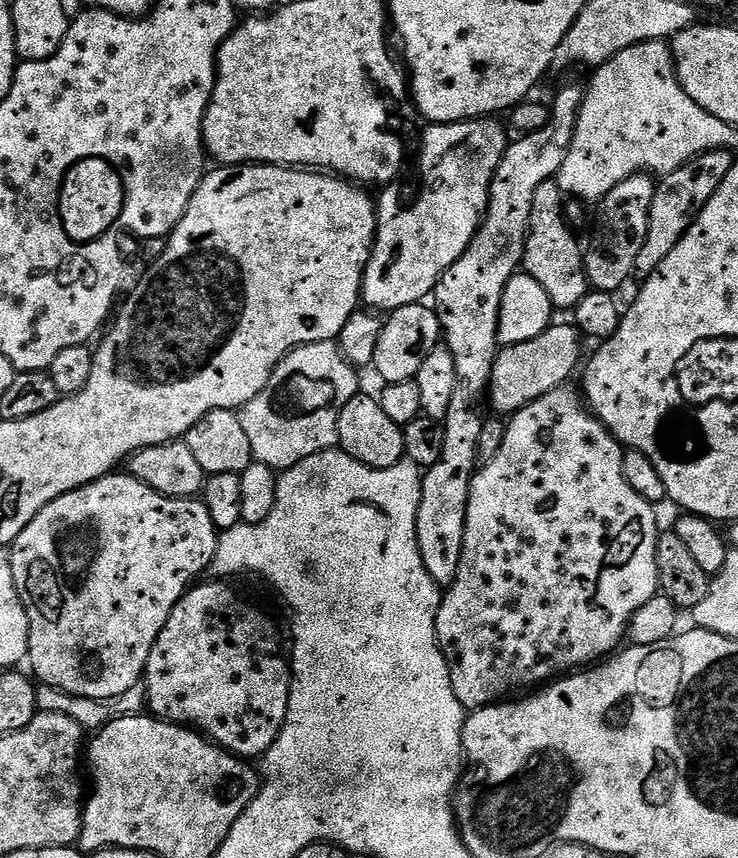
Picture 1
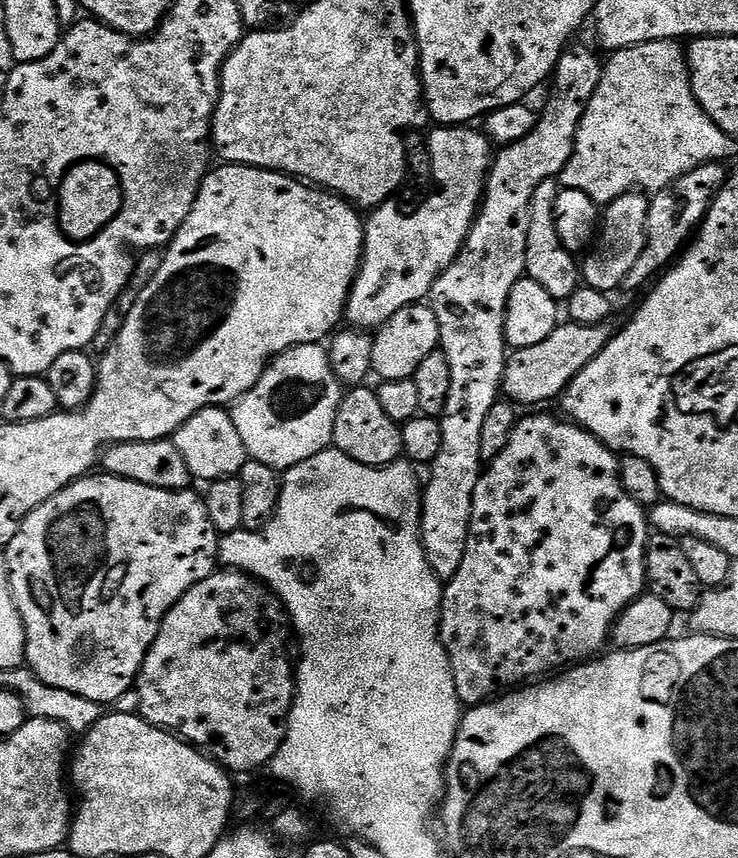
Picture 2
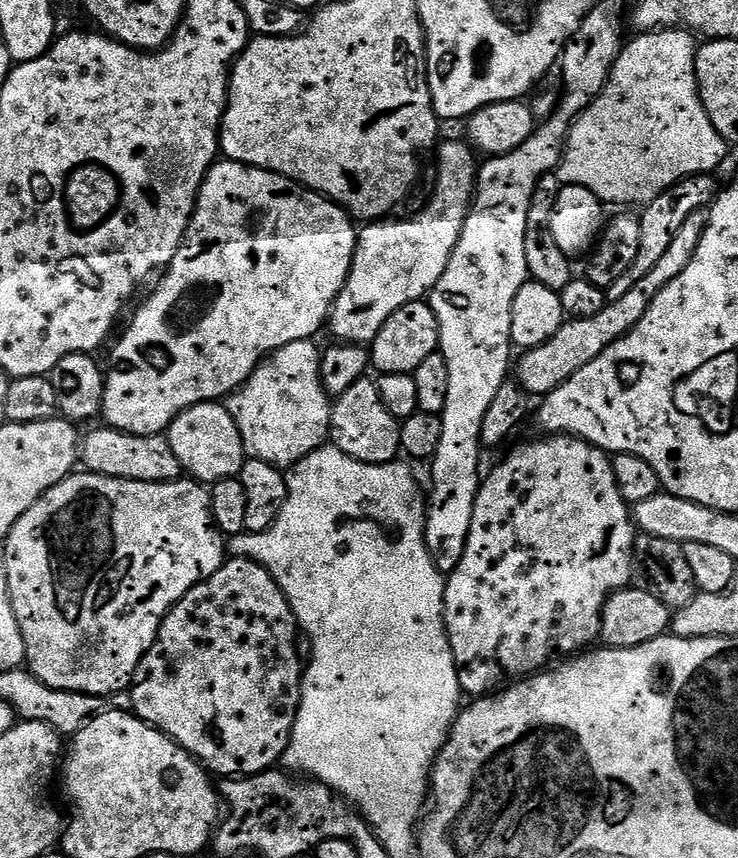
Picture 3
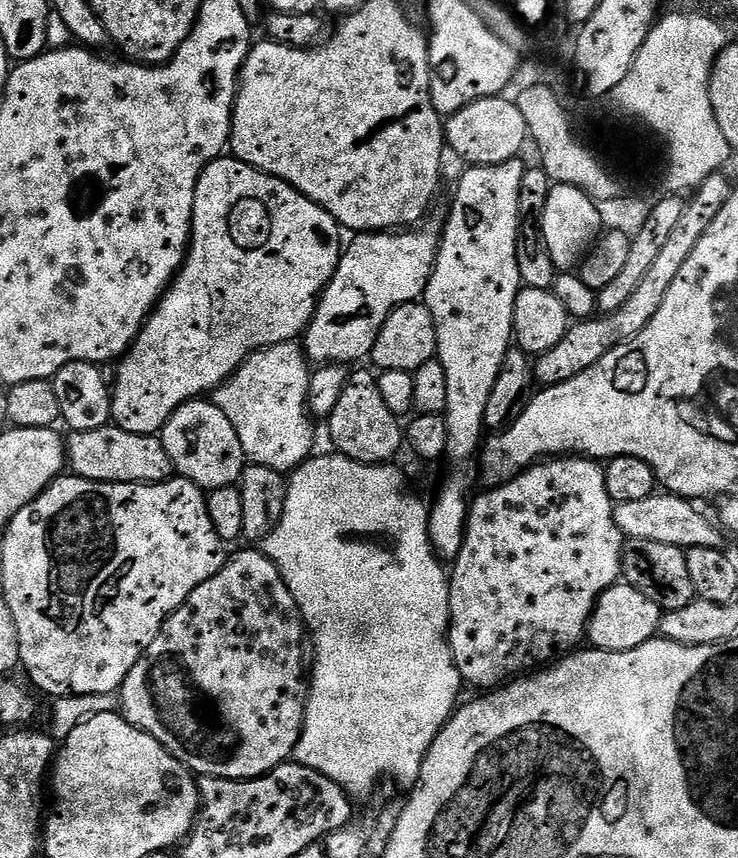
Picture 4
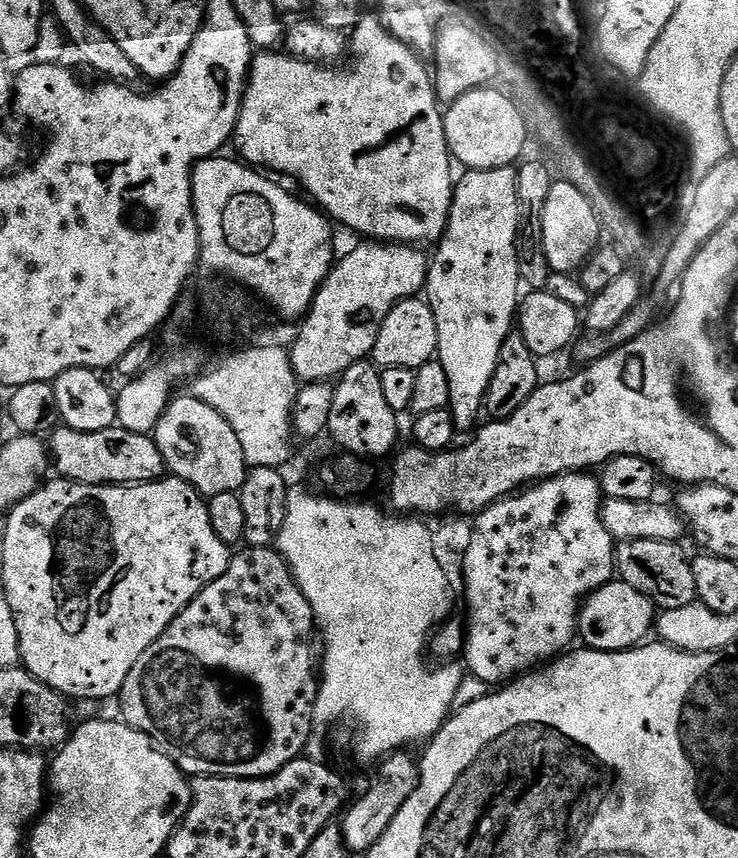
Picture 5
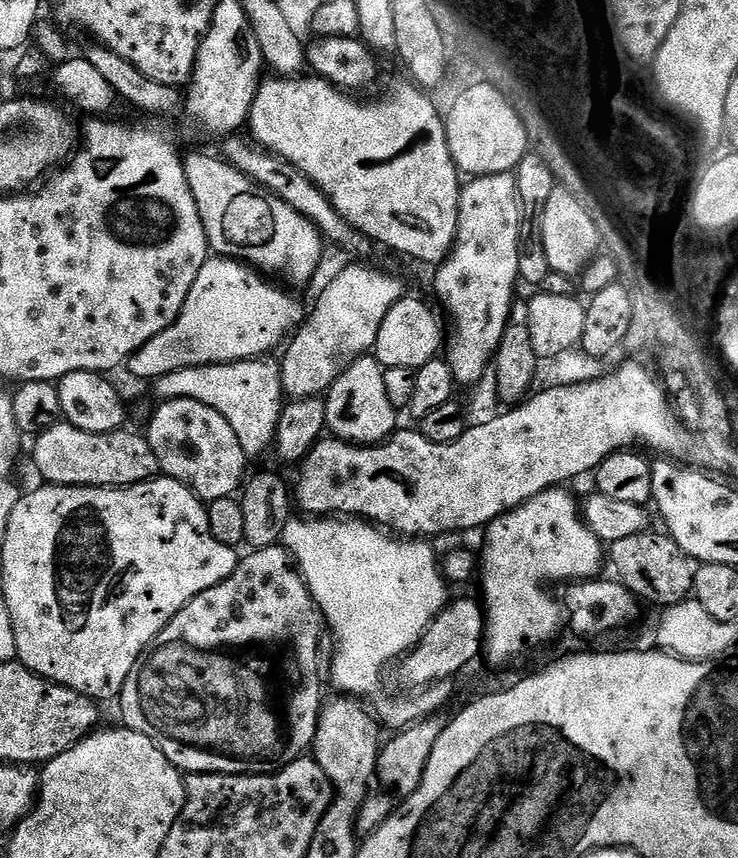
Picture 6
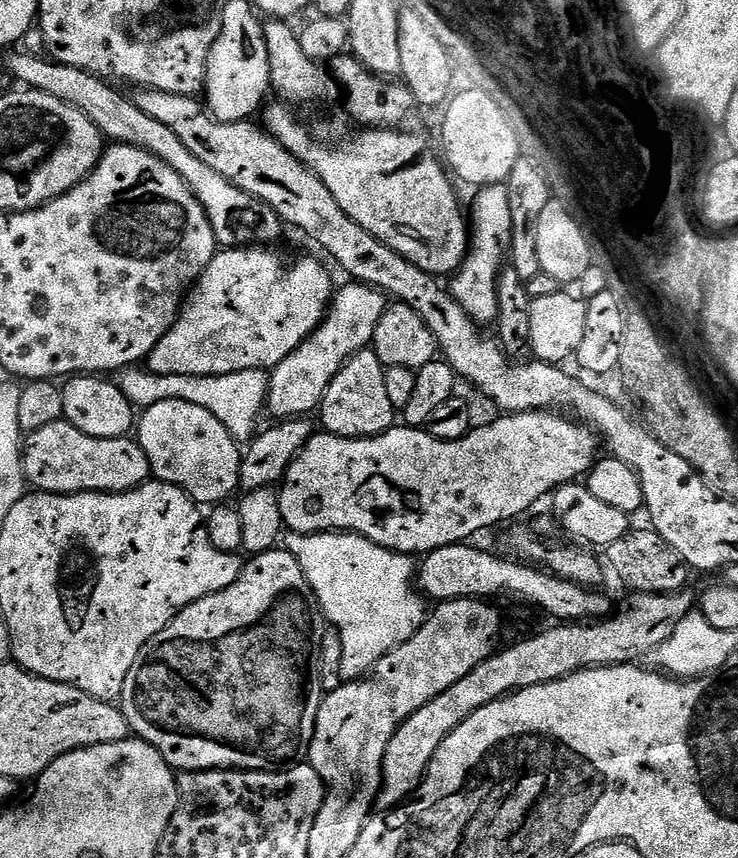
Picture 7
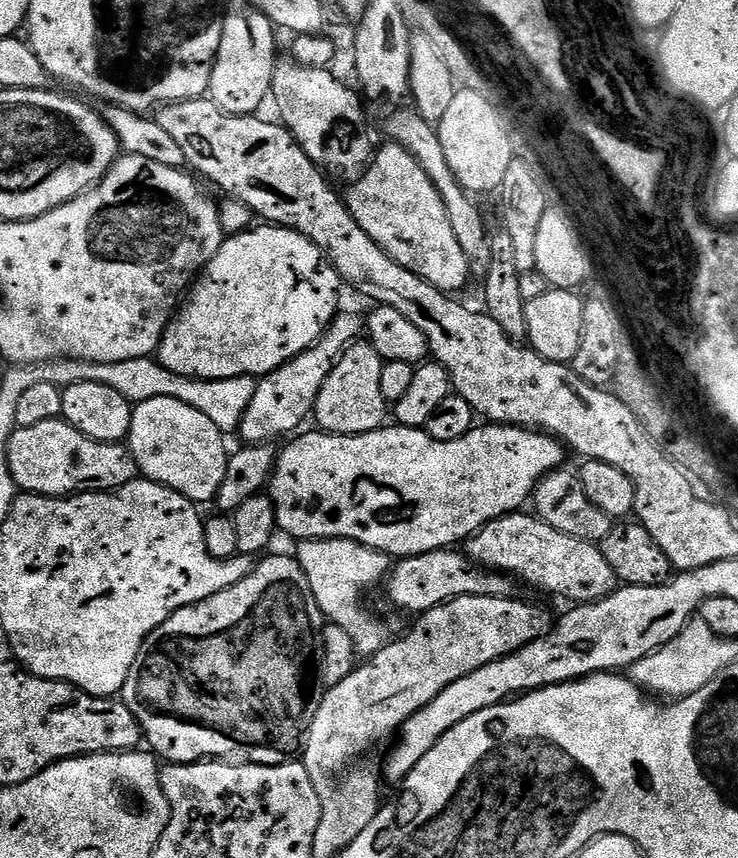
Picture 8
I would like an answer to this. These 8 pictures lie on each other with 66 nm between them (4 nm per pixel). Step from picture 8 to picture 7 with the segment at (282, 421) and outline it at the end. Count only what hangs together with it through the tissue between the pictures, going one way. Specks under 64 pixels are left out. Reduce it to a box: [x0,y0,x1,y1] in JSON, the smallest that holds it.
[266,282,385,421]

